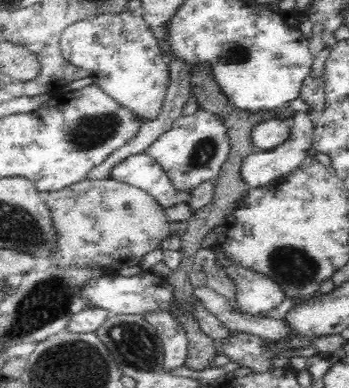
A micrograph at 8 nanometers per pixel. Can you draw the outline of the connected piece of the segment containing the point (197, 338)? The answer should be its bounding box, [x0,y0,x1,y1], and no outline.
[174,316,218,371]

